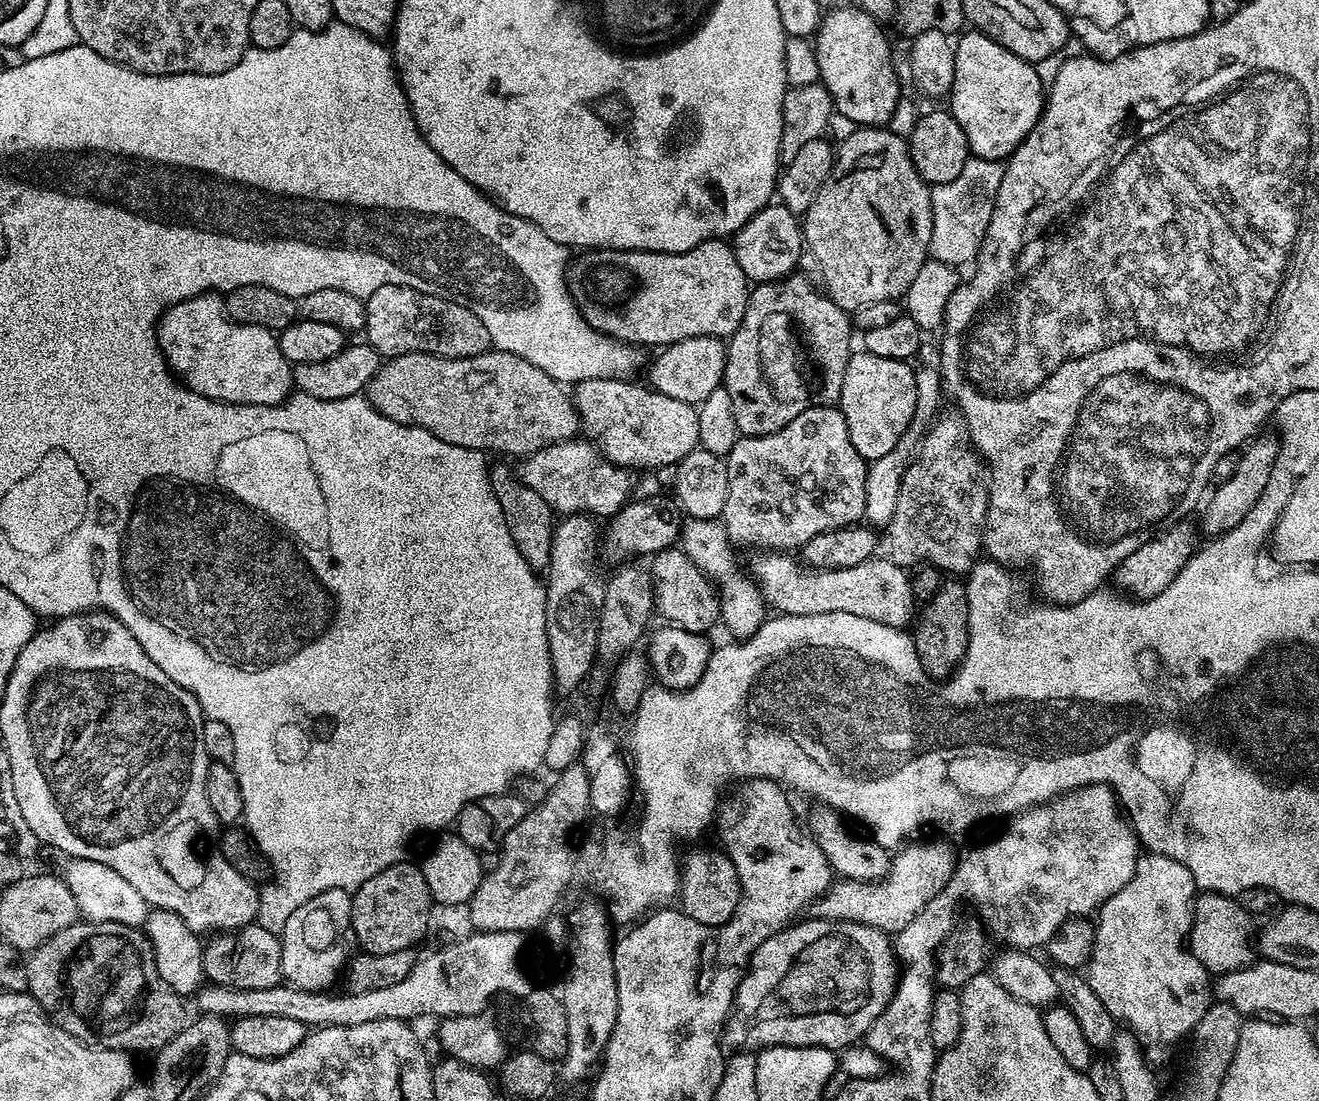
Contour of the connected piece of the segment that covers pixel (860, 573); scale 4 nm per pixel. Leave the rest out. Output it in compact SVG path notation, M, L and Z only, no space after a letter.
M760 550L753 556L756 557L752 560L750 575L760 587L765 605L772 607L773 604L777 613L785 616L813 616L845 612L858 614L858 618L870 618L874 622L882 622L886 626L899 629L913 623L918 601L916 595L912 593L909 573L890 559L873 558L866 562L858 562L858 566L829 572L815 570L800 572L802 564L795 555Z

